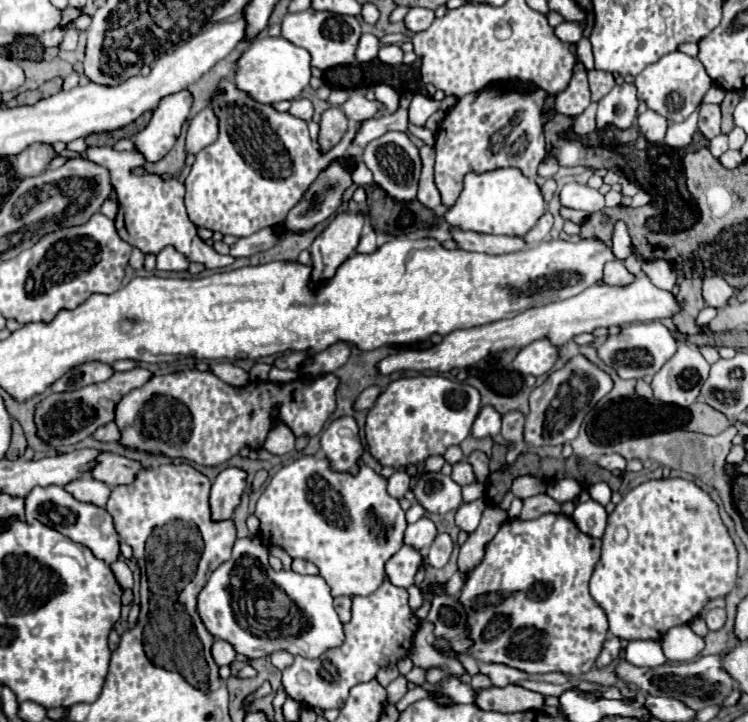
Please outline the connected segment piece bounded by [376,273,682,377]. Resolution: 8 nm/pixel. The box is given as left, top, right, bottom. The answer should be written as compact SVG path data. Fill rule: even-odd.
M640 273L630 285L594 285L584 289L580 295L554 301L542 307L532 307L512 319L496 321L492 325L472 327L472 329L460 329L442 339L440 345L434 345L424 351L416 349L402 349L396 355L388 355L382 361L376 363L376 369L380 375L392 375L396 371L434 371L434 373L446 373L450 369L462 369L472 367L478 361L486 359L492 353L512 349L512 347L526 347L532 341L538 341L540 337L548 337L554 345L566 345L572 341L572 337L580 333L590 333L596 327L610 327L610 325L630 325L636 321L658 321L658 319L672 319L682 309L680 301L664 289L658 289L650 283L650 279Z

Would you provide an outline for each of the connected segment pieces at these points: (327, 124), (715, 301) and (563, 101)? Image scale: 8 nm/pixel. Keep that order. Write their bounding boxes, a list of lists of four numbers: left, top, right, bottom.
[[318,107,348,153],[702,275,732,309],[556,61,590,117]]

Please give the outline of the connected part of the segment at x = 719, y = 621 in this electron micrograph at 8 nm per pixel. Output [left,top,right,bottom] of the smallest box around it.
[704,609,726,631]

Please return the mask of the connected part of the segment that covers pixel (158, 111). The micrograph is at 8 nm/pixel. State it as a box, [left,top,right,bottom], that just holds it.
[134,91,192,163]

